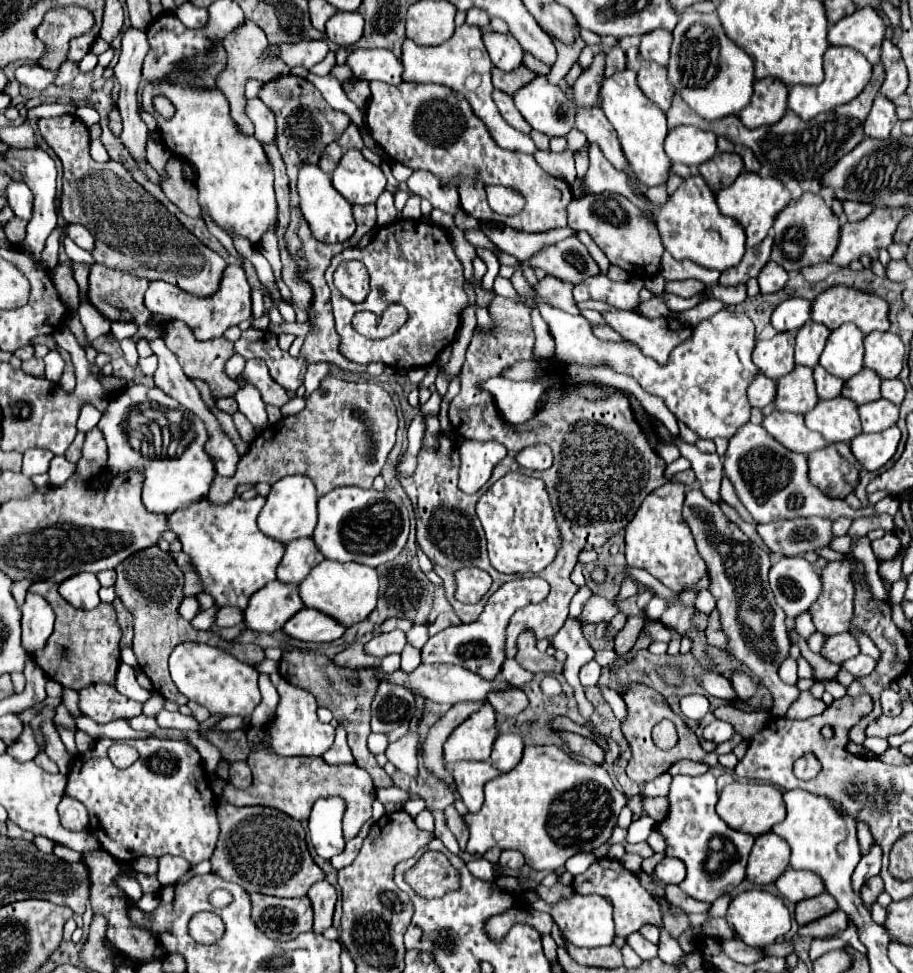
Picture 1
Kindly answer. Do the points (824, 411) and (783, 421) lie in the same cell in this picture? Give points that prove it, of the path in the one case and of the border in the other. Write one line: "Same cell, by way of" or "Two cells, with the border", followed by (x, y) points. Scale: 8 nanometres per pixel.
Two cells, with the border (804, 415), (805, 426), (807, 426), (809, 430), (818, 432), (828, 443)

